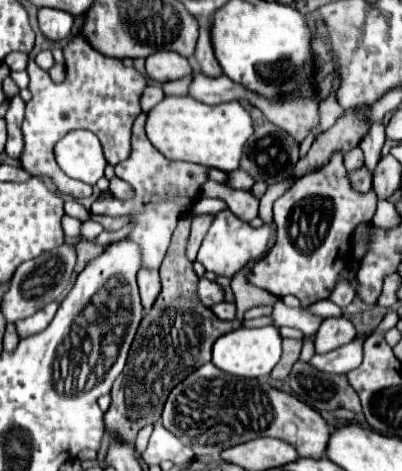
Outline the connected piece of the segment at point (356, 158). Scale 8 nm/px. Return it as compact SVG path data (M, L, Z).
M359 148L349 150L349 152L345 154L345 166L347 166L349 172L361 168L361 166L363 166L363 150L359 150Z

